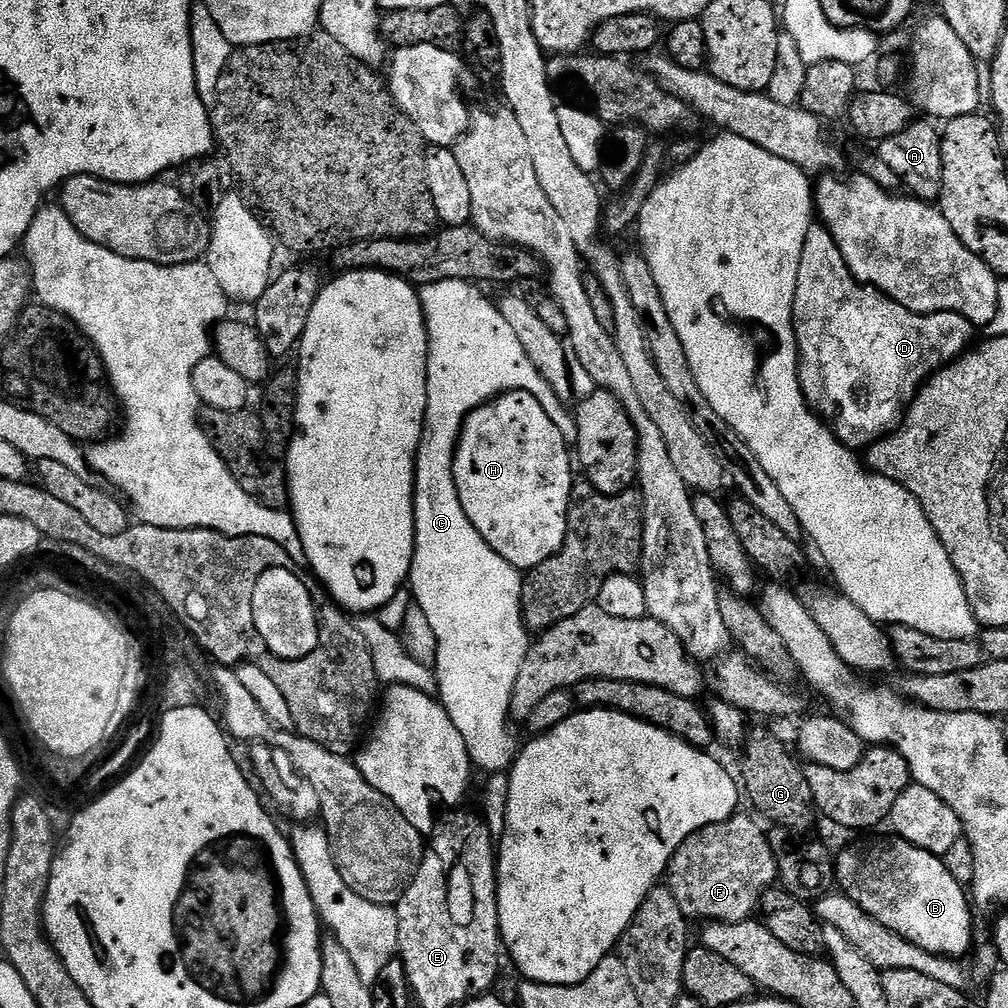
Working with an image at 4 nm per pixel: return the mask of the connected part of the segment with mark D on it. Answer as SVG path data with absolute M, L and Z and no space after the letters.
M813 226L806 234L806 246L802 246L802 262L798 266L798 290L794 290L792 321L794 322L794 334L796 335L796 348L800 352L800 389L804 395L804 401L832 429L837 440L841 440L847 448L853 450L867 449L868 445L874 444L877 440L896 431L904 419L908 405L920 393L924 381L933 372L938 372L947 364L959 359L969 349L972 334L976 332L975 325L972 325L968 319L963 318L960 314L931 312L924 316L920 312L911 312L906 310L906 306L894 302L889 296L879 292L877 288L872 288L868 284L862 284L859 280L854 279L852 271L848 269L842 258L842 250L838 250L834 238L823 226Z

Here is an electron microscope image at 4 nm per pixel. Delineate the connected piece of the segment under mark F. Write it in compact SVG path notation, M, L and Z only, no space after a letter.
M743 814L690 834L670 858L666 873L670 894L674 894L682 914L692 922L717 920L737 924L753 919L762 894L777 880L776 855L772 853L767 831Z

